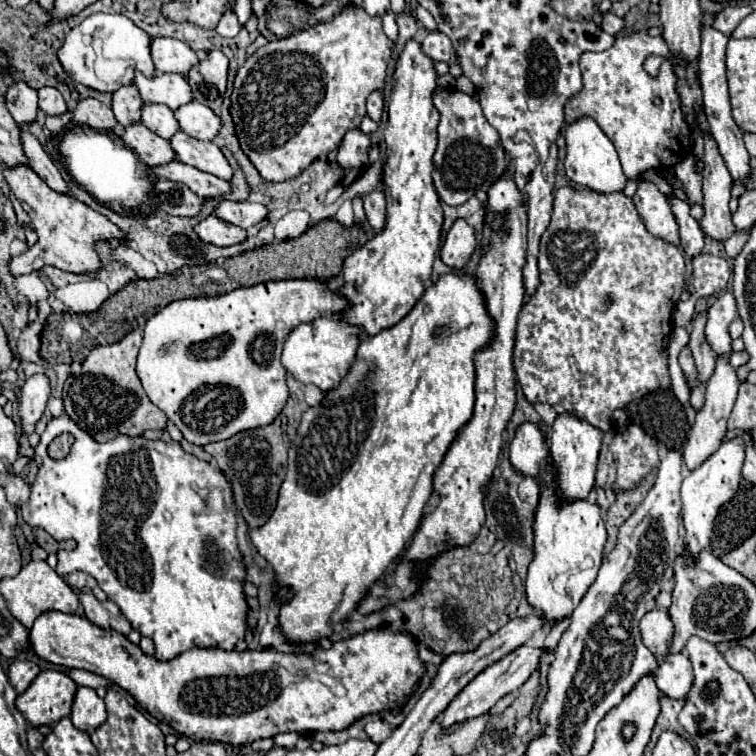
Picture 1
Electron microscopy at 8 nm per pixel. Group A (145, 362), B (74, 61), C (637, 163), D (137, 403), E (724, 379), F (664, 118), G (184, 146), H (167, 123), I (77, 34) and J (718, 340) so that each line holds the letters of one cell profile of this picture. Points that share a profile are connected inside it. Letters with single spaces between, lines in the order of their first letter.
A
B I
C F
D
E
G
H
J

